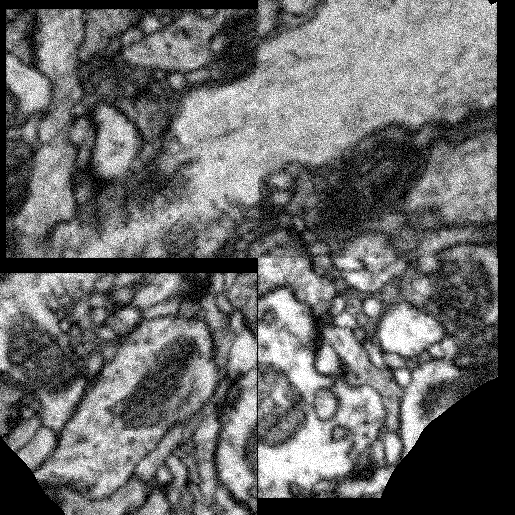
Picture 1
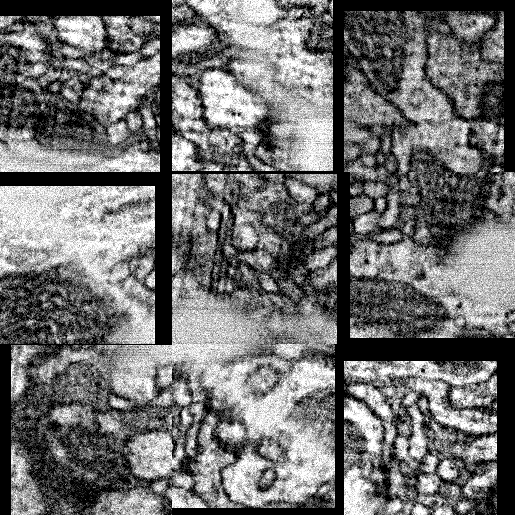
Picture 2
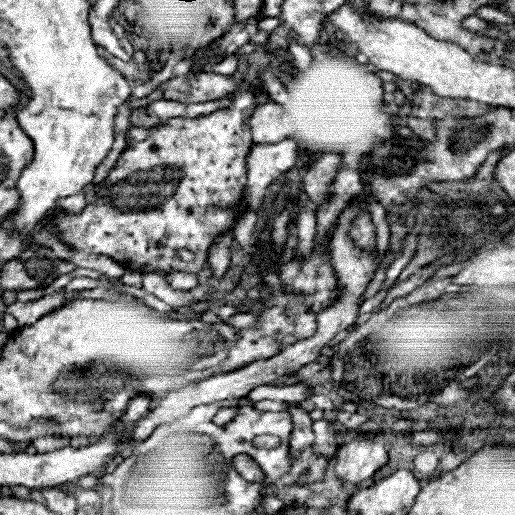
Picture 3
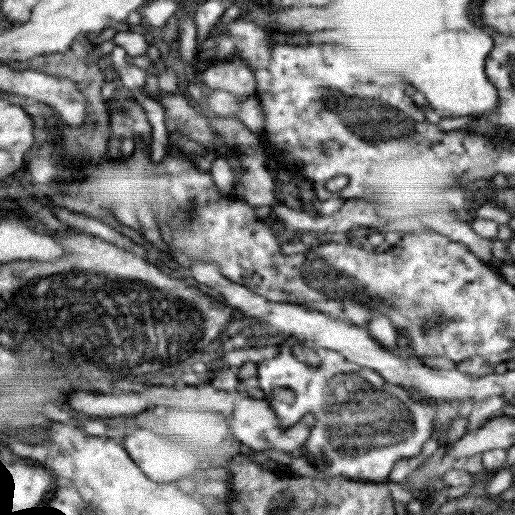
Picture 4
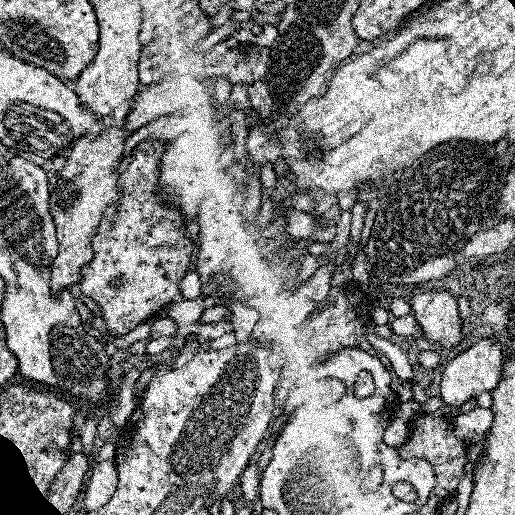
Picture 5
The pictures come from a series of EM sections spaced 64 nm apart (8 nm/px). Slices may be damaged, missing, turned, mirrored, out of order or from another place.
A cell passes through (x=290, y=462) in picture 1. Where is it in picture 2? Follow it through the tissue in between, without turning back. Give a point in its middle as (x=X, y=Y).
(x=320, y=414)

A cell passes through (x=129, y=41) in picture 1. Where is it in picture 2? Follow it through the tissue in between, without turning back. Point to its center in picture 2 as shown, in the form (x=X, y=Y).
(x=131, y=59)

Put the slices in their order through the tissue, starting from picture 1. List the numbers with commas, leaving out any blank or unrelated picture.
1, 2, 5, 3, 4

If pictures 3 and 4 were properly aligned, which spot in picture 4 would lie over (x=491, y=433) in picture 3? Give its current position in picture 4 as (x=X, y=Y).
(x=47, y=405)

